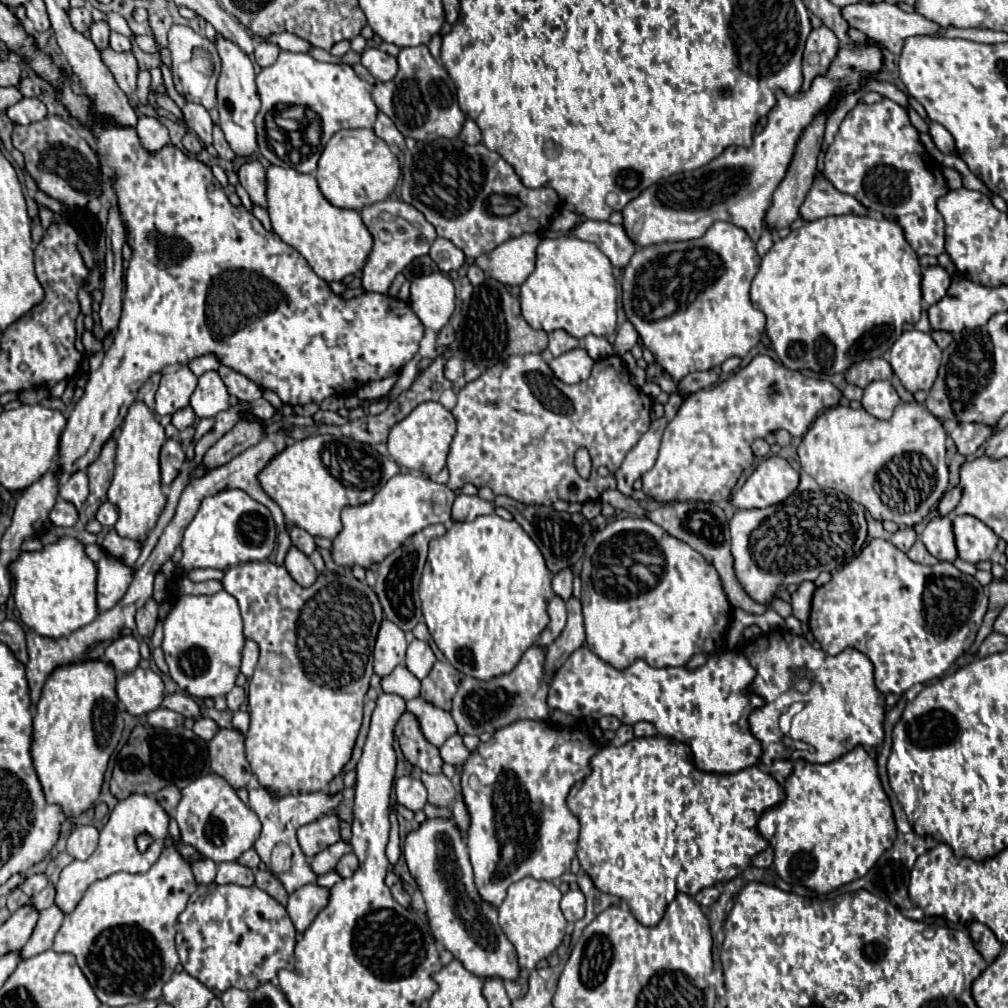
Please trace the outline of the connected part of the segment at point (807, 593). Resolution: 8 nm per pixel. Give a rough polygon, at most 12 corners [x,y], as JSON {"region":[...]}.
{"region":[[803,581],[791,595],[793,615],[809,619],[815,583]]}

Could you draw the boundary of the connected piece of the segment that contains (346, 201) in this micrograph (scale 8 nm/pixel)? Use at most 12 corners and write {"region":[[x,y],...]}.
{"region":[[343,129],[315,173],[341,209],[393,193],[401,167],[373,129]]}

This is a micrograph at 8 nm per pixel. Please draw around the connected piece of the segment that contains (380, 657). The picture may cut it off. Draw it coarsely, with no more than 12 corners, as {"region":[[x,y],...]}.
{"region":[[383,621],[375,643],[375,673],[387,677],[403,665],[405,633]]}

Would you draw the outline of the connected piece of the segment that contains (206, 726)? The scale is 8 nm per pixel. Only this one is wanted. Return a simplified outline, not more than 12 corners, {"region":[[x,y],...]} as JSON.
{"region":[[201,717],[193,731],[203,741],[211,741],[219,731],[213,719]]}

